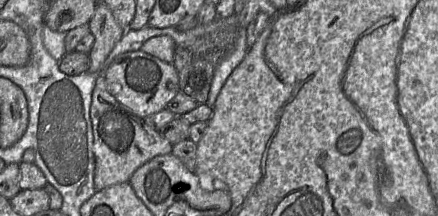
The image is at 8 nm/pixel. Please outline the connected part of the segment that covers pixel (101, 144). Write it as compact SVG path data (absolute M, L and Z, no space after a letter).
M103 75L96 79L92 93L90 119L93 129L95 157L94 186L96 191L129 182L133 173L156 156L171 154L173 145L149 127L143 118L120 104L108 91Z

